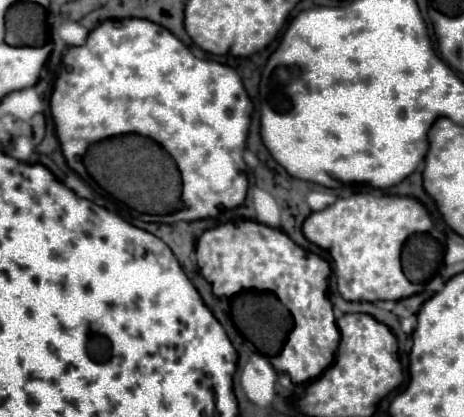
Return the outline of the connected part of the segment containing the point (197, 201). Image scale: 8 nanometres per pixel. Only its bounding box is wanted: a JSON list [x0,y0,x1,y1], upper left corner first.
[50,19,252,221]

